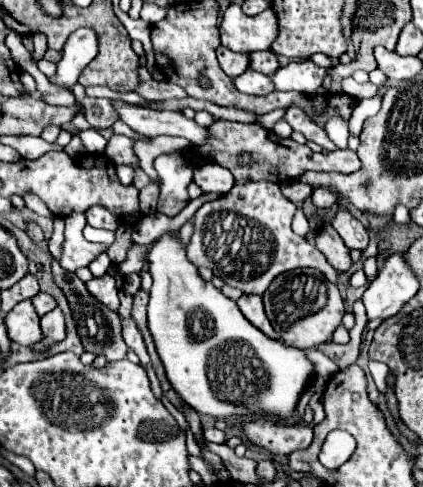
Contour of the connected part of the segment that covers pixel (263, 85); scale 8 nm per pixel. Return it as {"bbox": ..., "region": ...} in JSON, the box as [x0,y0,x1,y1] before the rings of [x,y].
{"bbox":[233,68,275,94],"region":[[[251,68],[245,74],[237,76],[233,82],[235,82],[237,90],[241,90],[245,94],[269,94],[275,90],[271,76],[265,76],[261,72],[251,70]]]}

